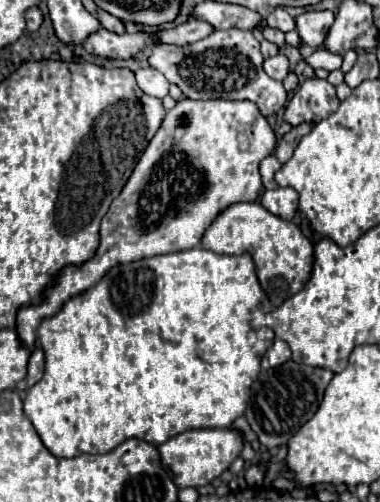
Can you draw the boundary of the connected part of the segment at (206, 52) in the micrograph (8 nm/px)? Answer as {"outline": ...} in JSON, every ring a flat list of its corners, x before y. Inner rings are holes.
{"outline":[[239,28,219,30,209,34,209,38,203,38,183,48,159,44,149,54,149,64,161,74,165,74,165,78,171,84,177,84,183,90,183,94,191,100,211,100,211,98,251,100,257,104,261,116,265,118,277,114,287,102,287,92,281,86,281,82,265,74,259,42,253,38,249,30,239,30]]}

